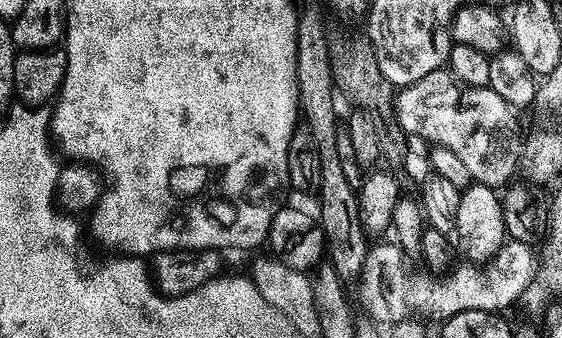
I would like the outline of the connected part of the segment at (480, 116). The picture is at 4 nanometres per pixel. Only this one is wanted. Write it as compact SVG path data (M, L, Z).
M446 69L429 72L395 95L395 119L408 135L423 137L431 146L453 152L469 168L472 183L503 188L519 170L521 130L514 106L505 104L486 84L460 89Z

